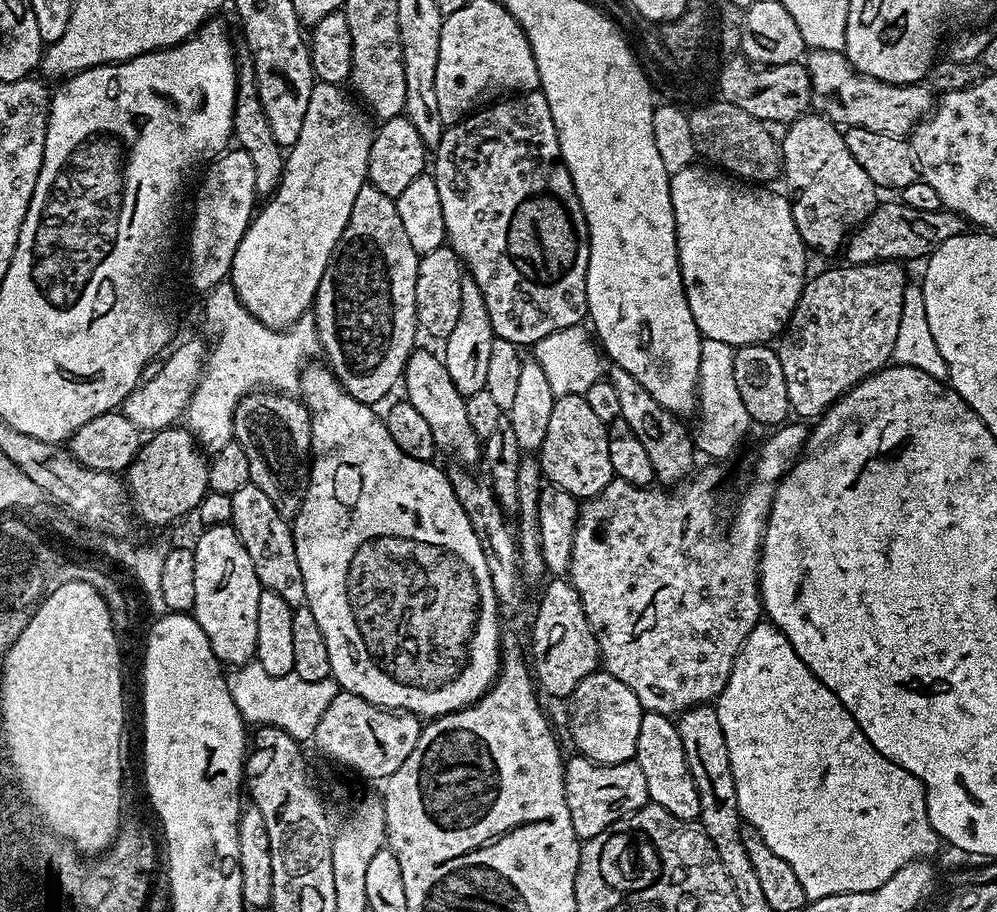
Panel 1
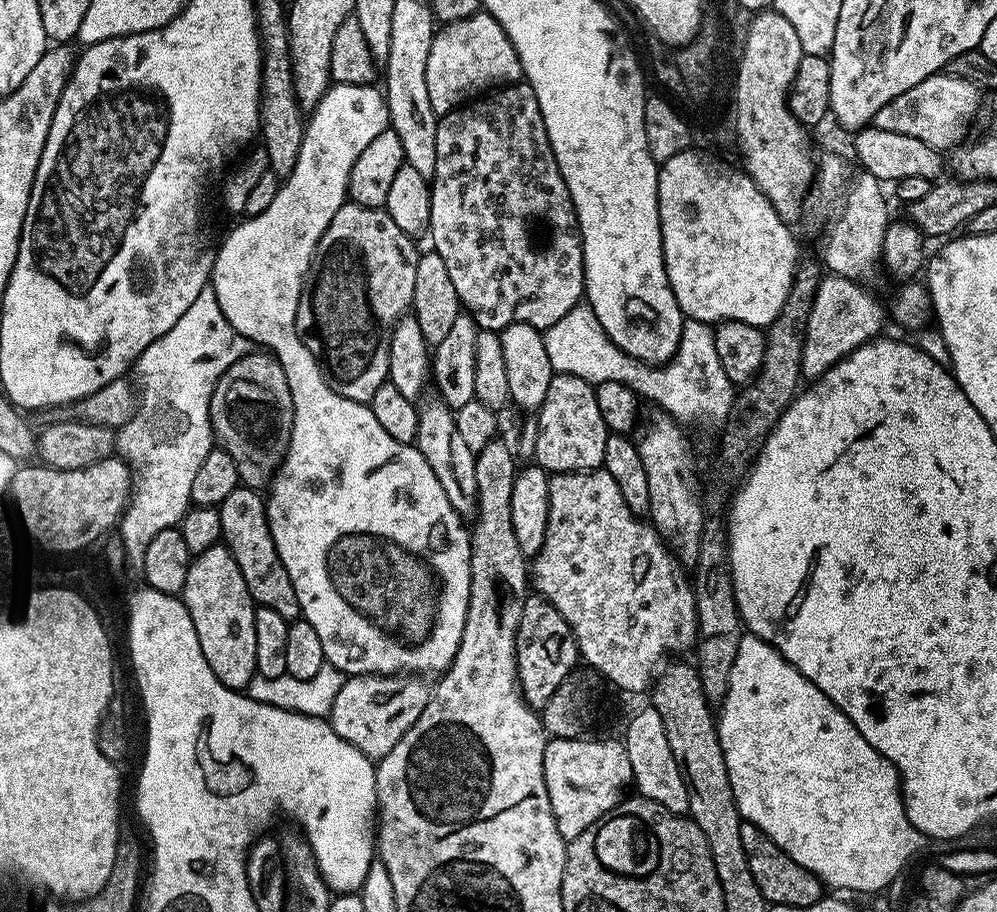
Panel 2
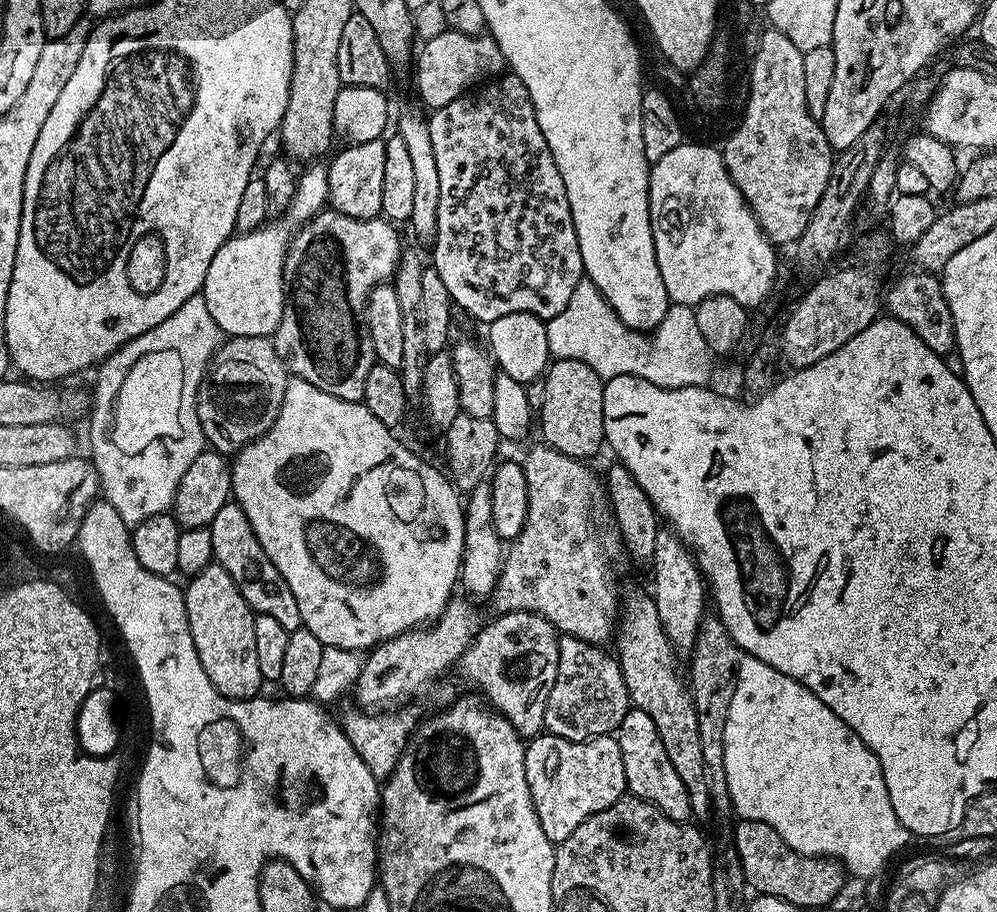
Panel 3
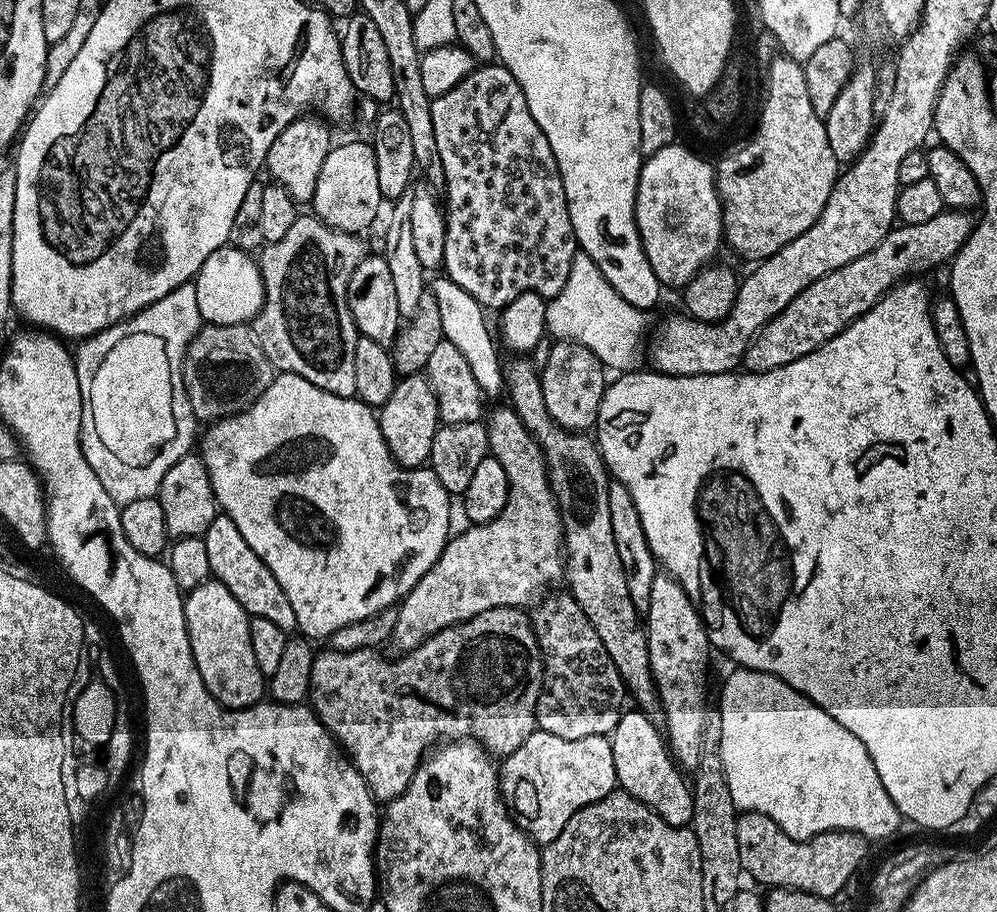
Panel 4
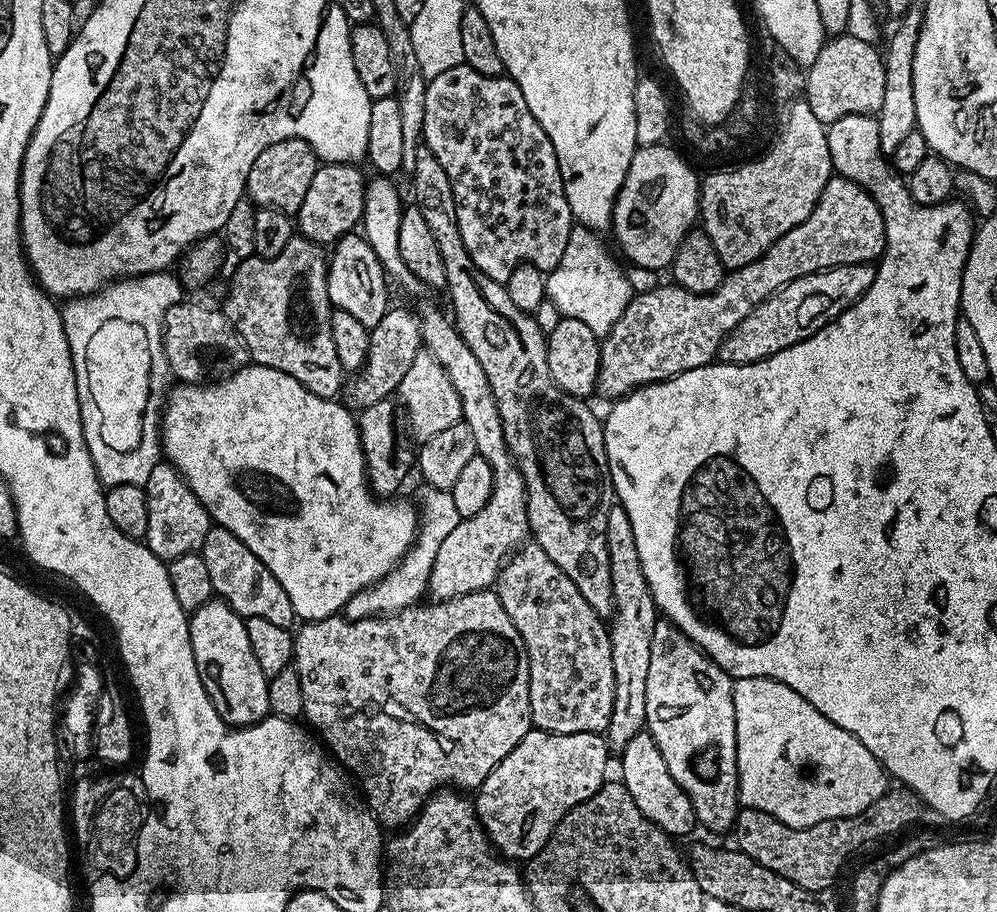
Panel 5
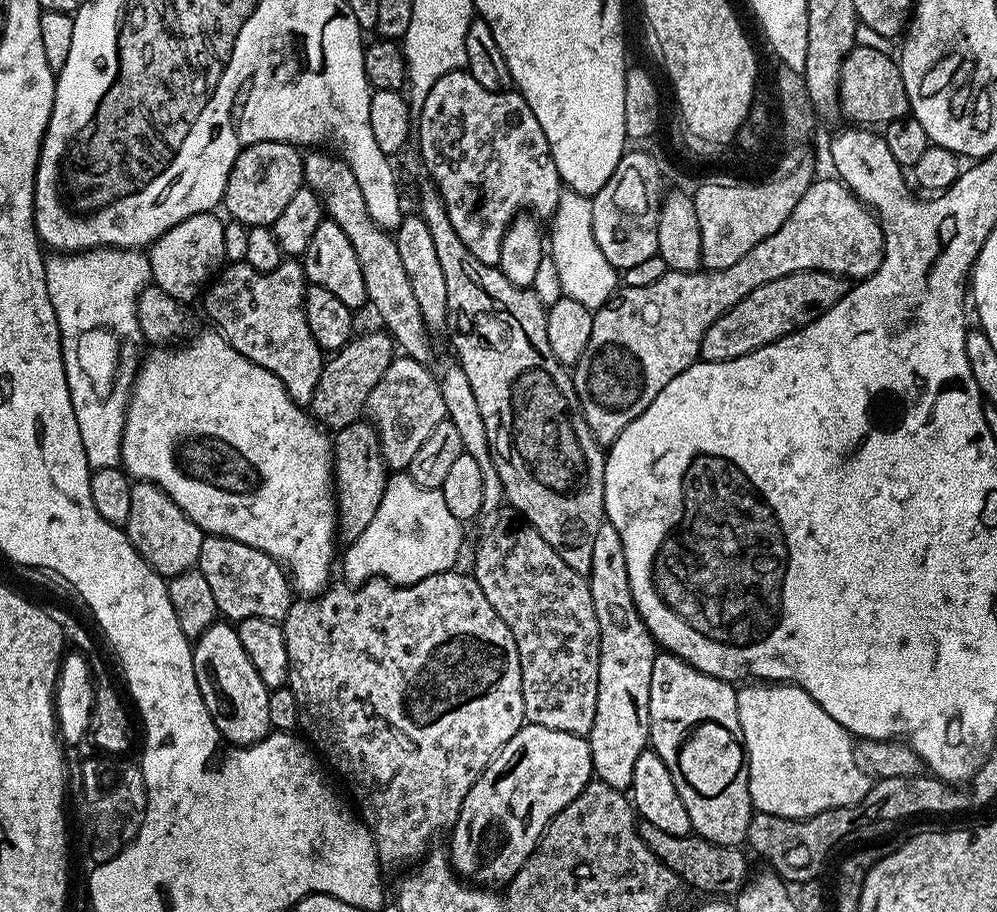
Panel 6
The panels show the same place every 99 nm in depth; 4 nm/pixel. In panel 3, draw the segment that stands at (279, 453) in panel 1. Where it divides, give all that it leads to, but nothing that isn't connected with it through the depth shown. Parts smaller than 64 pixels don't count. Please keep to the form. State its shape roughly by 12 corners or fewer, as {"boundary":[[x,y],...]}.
{"boundary":[[233,336],[196,395],[215,451],[270,430],[290,379],[269,337]]}

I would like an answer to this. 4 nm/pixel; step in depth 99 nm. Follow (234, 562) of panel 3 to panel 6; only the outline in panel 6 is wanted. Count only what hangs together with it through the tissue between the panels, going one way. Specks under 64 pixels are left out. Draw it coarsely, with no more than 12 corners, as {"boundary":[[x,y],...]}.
{"boundary":[[205,535],[198,567],[229,621],[280,622],[294,589],[254,546]]}

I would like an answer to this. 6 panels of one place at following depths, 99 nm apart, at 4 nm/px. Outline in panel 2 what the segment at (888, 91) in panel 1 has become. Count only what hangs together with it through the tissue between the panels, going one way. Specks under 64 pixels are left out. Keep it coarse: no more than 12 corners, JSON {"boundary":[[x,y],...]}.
{"boundary":[[927,76],[897,92],[874,124],[952,150],[965,139],[981,89]]}

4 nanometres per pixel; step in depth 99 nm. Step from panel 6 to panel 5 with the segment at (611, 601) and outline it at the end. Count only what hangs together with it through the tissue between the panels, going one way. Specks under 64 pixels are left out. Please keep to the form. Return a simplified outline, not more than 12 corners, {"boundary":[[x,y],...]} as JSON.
{"boundary":[[606,514],[614,611],[608,630],[619,754],[646,728],[646,674],[658,609],[630,518]]}

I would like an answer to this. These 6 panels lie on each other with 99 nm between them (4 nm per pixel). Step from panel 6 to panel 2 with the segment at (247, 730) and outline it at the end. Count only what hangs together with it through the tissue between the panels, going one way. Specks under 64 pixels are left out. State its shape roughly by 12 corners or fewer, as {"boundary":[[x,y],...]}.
{"boundary":[[223,543],[193,555],[182,599],[227,688],[256,675],[246,578]]}

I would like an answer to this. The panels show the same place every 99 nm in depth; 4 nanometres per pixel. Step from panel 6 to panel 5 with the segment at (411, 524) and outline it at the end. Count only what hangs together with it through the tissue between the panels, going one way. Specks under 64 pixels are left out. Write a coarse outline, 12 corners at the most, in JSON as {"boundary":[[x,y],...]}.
{"boundary":[[421,487],[416,541],[346,620],[411,608],[460,515],[451,491]]}

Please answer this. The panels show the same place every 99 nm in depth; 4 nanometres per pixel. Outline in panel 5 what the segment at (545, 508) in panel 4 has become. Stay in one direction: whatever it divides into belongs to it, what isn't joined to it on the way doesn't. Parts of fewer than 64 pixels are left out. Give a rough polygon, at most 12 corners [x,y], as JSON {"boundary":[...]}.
{"boundary":[[434,305],[423,347],[446,370],[494,478],[490,502],[450,530],[427,595],[495,585],[529,539],[524,479],[486,372]]}

